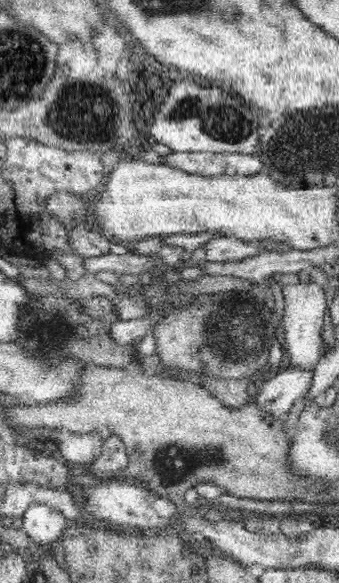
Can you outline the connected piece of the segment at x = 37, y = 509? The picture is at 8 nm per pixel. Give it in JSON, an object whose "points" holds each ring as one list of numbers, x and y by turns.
{"points":[[33,502,22,518,22,529,33,541,48,549,59,544,64,530,70,525,68,518,56,508]]}

